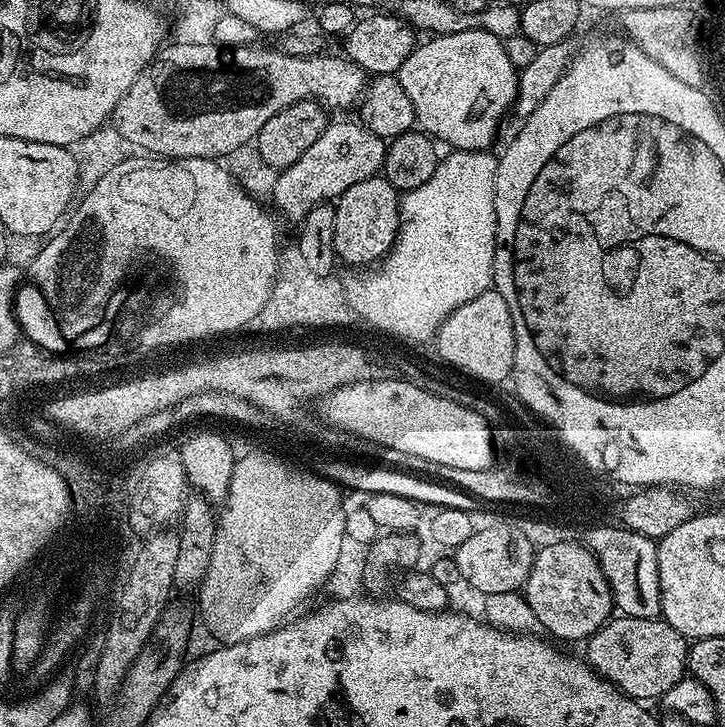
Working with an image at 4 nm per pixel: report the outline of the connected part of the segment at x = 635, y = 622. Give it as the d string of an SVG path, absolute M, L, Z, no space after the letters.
M623 614L602 625L586 641L586 663L619 692L637 702L659 701L688 672L689 641L661 618L643 620Z

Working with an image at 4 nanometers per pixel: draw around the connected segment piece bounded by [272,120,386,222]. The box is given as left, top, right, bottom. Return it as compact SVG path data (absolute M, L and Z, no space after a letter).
M348 120L329 123L328 128L322 130L322 138L318 138L318 142L314 142L314 146L310 146L310 150L306 150L306 154L294 162L294 166L283 169L277 175L280 177L272 184L272 200L276 203L275 211L281 217L284 215L288 220L299 222L306 214L310 214L310 210L314 210L314 206L339 200L343 192L350 190L350 186L356 182L366 182L366 178L377 175L383 169L386 141L381 136L375 136L363 123L355 123L351 124Z

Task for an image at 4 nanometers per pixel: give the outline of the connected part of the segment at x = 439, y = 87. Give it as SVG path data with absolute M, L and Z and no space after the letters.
M470 28L460 33L450 33L448 35L433 35L430 40L424 44L412 49L412 53L402 62L398 77L403 90L406 90L407 97L414 102L414 114L416 115L416 124L436 142L441 145L449 144L447 147L452 150L462 152L482 152L491 149L492 139L496 136L496 131L500 128L500 119L515 105L516 89L518 87L518 70L510 62L510 57L504 48L505 41L499 40L494 34L488 33L486 29Z

